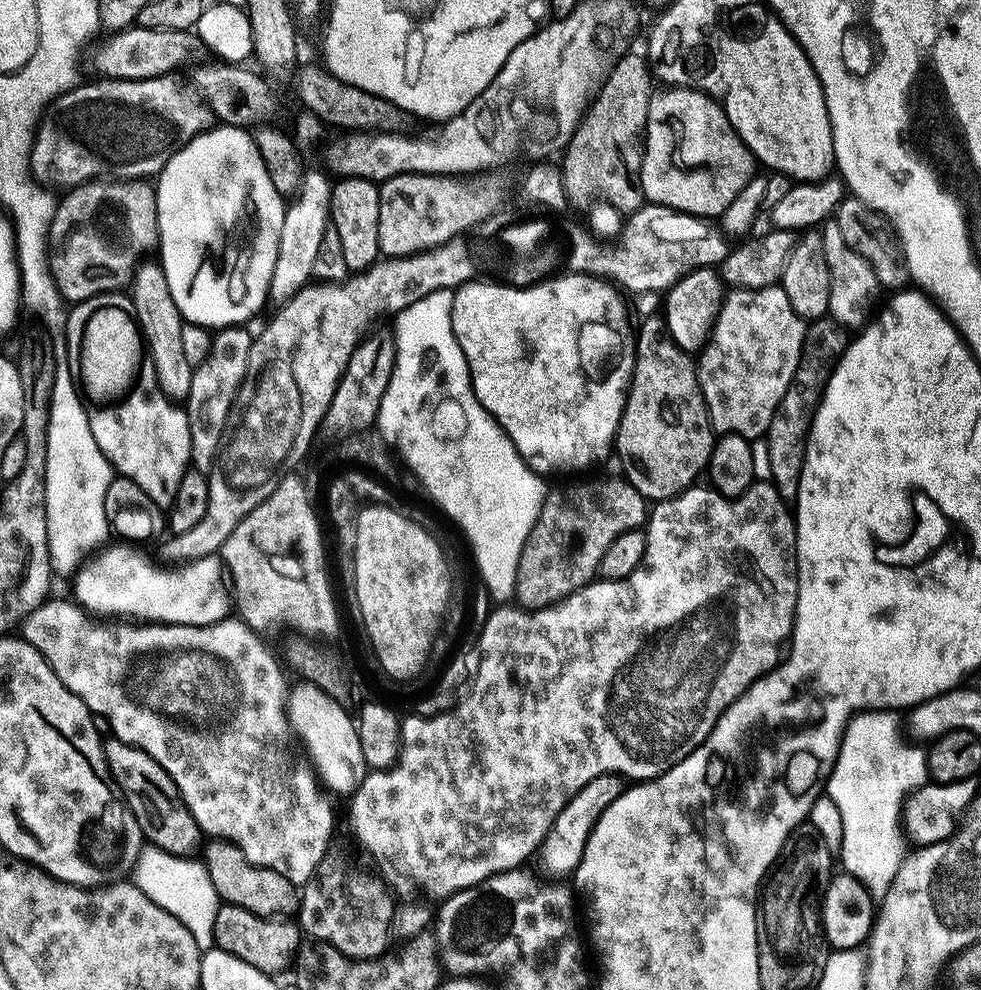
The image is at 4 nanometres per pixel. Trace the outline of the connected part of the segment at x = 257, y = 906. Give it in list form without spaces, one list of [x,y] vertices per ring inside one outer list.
[[[219,838],[209,839],[203,845],[203,852],[202,863],[210,874],[210,882],[214,882],[214,890],[220,895],[223,903],[233,904],[242,910],[250,910],[250,914],[269,918],[295,917],[295,912],[300,908],[301,889],[292,884],[290,878],[282,878],[278,870],[252,864],[246,858],[246,854],[242,854],[237,844],[230,844]]]

